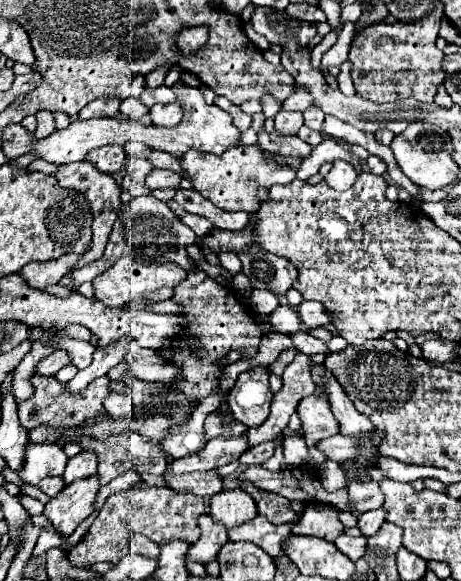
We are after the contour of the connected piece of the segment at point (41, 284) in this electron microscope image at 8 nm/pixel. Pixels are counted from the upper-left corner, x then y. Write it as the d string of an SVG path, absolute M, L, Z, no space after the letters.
M72 254L72 256L60 258L56 262L32 262L32 264L24 266L24 270L20 270L18 276L24 278L30 288L44 290L48 284L58 284L58 280L74 266L76 260L78 260L78 256Z

